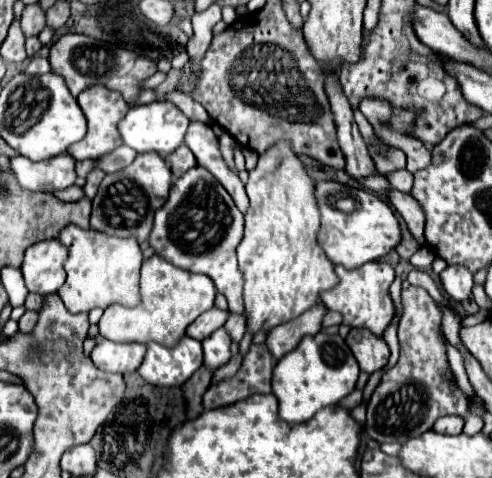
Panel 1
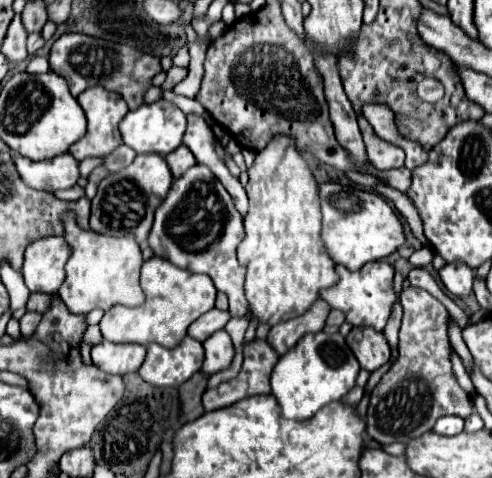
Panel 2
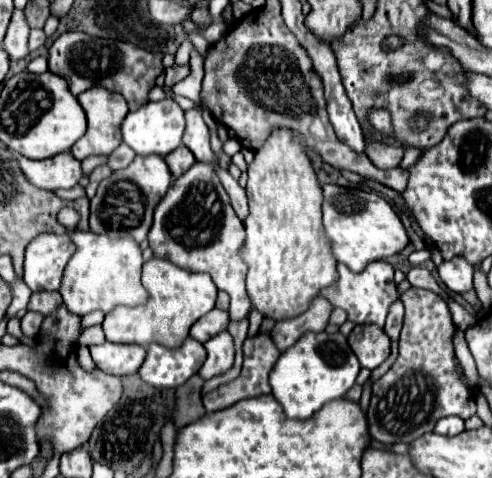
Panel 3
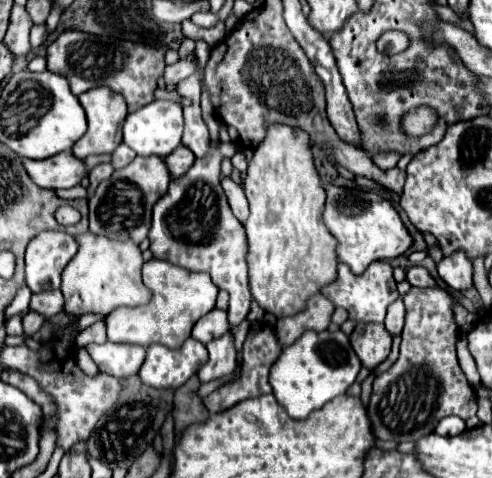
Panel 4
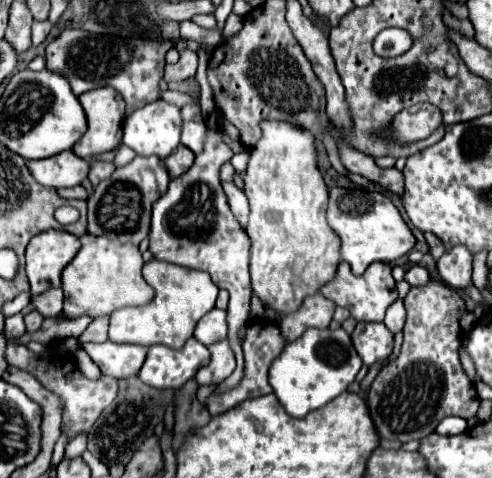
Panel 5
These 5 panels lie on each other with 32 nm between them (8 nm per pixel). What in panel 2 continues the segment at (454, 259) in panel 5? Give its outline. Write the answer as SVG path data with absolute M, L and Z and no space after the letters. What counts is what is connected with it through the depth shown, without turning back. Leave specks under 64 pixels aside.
M446 264L440 270L440 280L452 298L466 298L472 292L474 272L466 264Z

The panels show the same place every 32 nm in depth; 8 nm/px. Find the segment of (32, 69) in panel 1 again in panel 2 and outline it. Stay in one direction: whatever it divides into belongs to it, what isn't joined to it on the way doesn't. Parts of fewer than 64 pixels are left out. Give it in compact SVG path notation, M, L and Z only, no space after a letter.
M34 56L26 68L28 74L44 74L44 72L50 72L50 64L48 64L48 58L42 58L42 56Z

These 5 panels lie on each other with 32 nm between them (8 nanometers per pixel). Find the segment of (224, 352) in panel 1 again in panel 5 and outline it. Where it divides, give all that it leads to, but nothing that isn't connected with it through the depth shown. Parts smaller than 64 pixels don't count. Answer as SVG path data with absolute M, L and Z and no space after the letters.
M228 338L220 340L216 344L210 344L208 350L210 350L212 358L210 358L210 364L206 364L198 370L198 374L196 374L198 384L218 384L218 382L226 380L236 368L236 358L234 358Z

